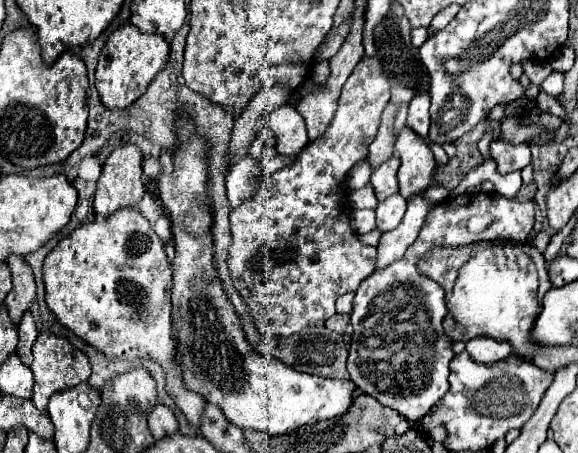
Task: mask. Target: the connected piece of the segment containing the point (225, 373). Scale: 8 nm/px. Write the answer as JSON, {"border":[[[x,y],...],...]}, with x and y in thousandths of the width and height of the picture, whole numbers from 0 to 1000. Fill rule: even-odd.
{"border":[[[311,256],[304,269],[304,296],[311,305],[311,327],[301,340],[301,380],[280,384],[273,397],[277,437],[294,472],[298,486],[298,517],[304,534],[304,570],[298,578],[301,596],[301,636],[298,636],[298,742],[308,768],[308,799],[318,817],[318,848],[332,861],[349,870],[360,887],[381,896],[388,918],[412,945],[426,949],[450,949],[464,962],[498,958],[529,936],[543,936],[554,927],[574,927],[595,918],[609,896],[616,852],[606,839],[574,839],[554,834],[543,826],[522,826],[495,804],[484,804],[474,790],[450,786],[436,773],[419,737],[419,720],[412,698],[394,671],[381,623],[374,618],[374,592],[367,592],[367,521],[363,521],[363,442],[356,419],[356,389],[353,389],[353,309],[339,309],[339,296],[329,283],[322,256]]]}

